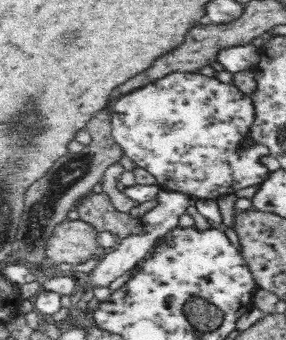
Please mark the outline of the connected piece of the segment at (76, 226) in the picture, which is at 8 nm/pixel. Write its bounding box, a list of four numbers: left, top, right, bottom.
[44,221,99,267]

